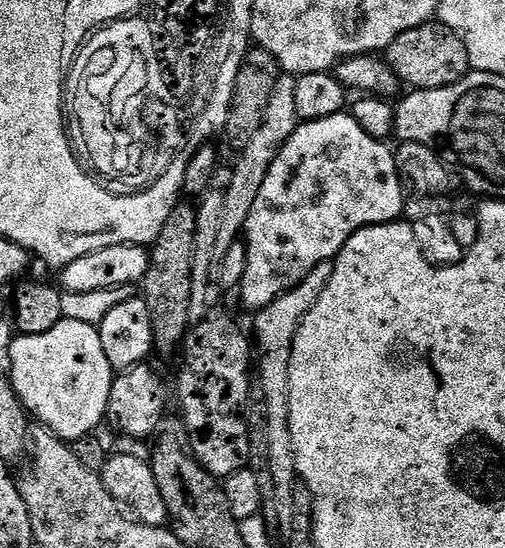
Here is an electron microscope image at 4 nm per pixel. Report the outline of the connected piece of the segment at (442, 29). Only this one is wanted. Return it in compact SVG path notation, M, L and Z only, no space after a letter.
M430 21L417 27L408 27L395 37L387 48L387 65L402 84L410 83L413 89L426 91L443 85L451 85L470 70L471 51L464 41L446 23Z

